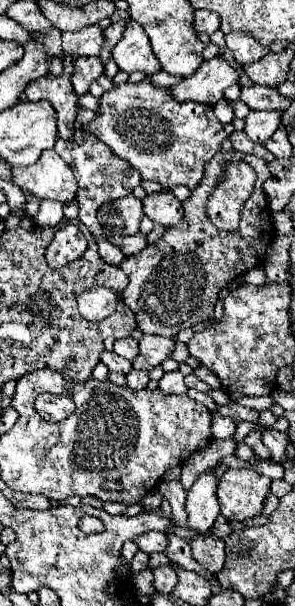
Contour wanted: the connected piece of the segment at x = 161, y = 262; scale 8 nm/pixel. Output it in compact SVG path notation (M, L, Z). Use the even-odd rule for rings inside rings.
M226 151L216 153L212 161L208 161L208 167L204 167L204 177L200 185L182 203L186 211L184 221L176 227L170 227L154 245L148 245L138 255L126 257L120 263L120 269L124 269L124 273L130 277L130 283L124 289L122 297L126 305L134 311L136 325L142 333L174 337L182 329L208 321L214 315L214 305L220 289L226 287L230 281L238 279L240 275L244 275L246 271L264 265L266 249L274 239L270 209L262 189L262 183L268 177L270 177L270 171L266 167L266 161L256 155L246 155L238 151L232 151L232 155L228 155ZM228 159L248 161L258 175L254 193L242 209L240 229L232 233L216 229L206 217L208 195L222 179L224 175L222 165Z

